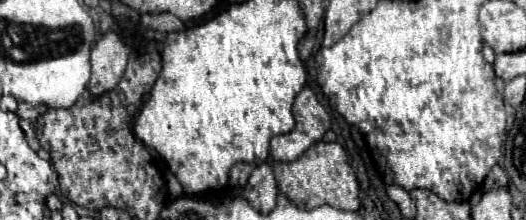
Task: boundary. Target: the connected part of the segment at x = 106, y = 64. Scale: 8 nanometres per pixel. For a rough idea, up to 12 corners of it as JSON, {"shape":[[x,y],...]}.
{"shape":[[107,33],[91,49],[93,99],[121,81],[128,48]]}

